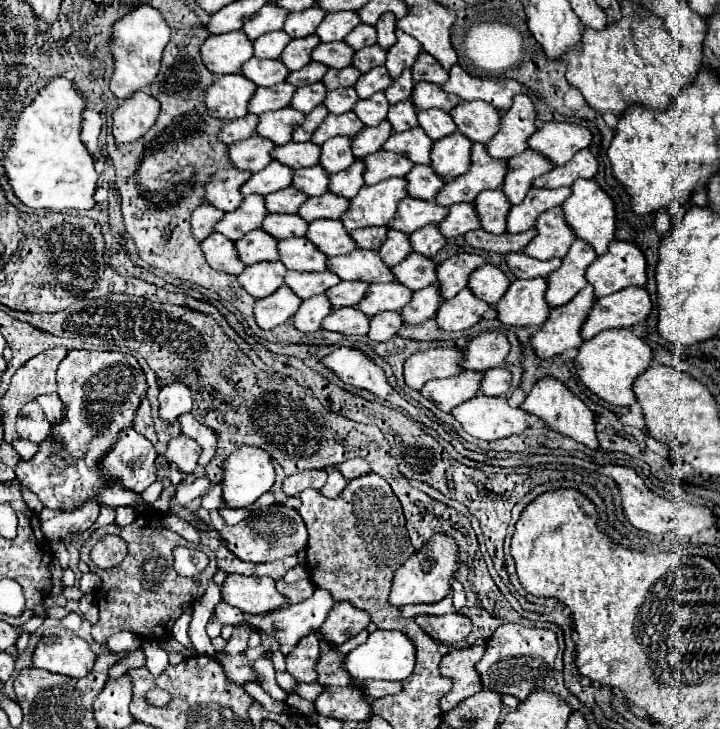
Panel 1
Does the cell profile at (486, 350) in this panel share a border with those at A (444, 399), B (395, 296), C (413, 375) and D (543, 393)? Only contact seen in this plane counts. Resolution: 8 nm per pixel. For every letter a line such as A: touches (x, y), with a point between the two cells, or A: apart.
A: touches (475, 371)
B: apart
C: touches (463, 359)
D: apart

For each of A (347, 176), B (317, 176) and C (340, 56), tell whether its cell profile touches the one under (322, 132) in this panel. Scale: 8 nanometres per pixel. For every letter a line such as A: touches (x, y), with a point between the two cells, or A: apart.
A: apart
B: apart
C: apart

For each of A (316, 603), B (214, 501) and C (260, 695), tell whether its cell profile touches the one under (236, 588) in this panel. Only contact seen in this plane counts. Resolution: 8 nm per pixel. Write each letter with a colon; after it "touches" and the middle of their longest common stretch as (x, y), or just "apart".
A: touches (265, 612)
B: apart
C: apart

